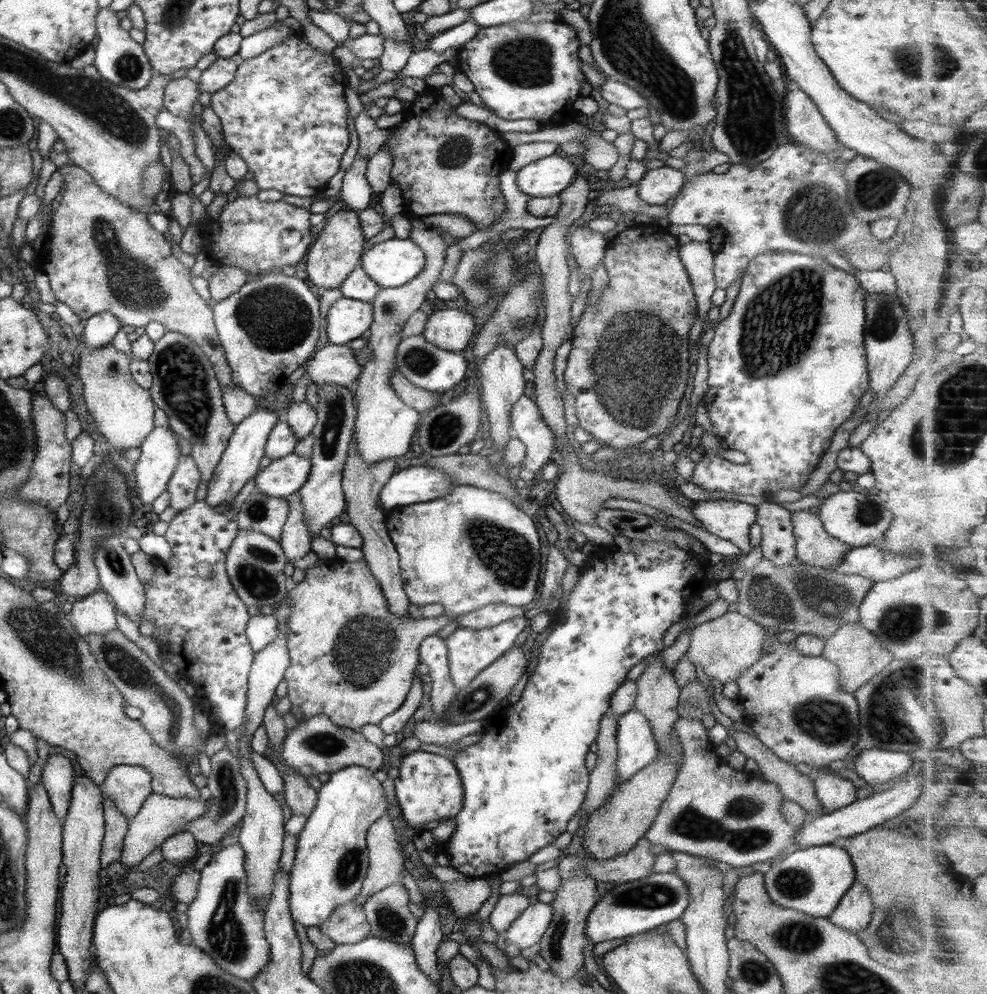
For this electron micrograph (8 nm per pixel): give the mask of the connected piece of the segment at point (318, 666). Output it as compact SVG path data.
M340 558L320 559L312 568L306 568L304 574L306 576L302 582L290 584L286 595L292 608L288 614L286 632L286 646L291 662L285 672L285 680L288 682L287 697L292 705L303 710L304 717L326 715L335 725L355 731L360 731L366 724L378 725L387 714L396 712L404 704L416 679L414 670L420 664L421 639L436 635L438 630L452 623L461 628L480 631L525 615L523 607L489 604L458 618L444 615L423 620L414 620L410 616L396 617L388 611L388 601L364 558L359 562L343 562Z

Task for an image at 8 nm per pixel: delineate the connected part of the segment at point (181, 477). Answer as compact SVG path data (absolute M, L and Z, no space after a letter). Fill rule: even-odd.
M181 457L176 470L169 480L167 491L170 494L170 505L179 512L194 504L196 489L200 484L201 472L196 461L189 457Z

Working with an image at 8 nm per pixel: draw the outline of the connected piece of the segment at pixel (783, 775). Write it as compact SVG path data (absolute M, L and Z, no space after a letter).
M728 729L728 734L737 743L737 750L756 760L759 774L768 782L777 784L784 799L797 802L807 812L823 809L816 796L812 776L802 774L795 765L781 761L756 735L735 729Z

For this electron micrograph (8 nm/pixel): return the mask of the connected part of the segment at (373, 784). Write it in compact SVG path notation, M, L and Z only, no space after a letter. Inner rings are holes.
M347 766L341 768L339 771L330 774L330 778L324 783L323 787L318 790L318 800L316 808L312 811L312 814L307 818L306 824L302 833L298 836L297 851L295 854L295 859L293 862L293 868L291 876L289 878L289 909L294 921L300 922L306 928L308 926L319 926L319 924L330 916L334 909L349 900L354 899L359 890L362 888L366 873L368 872L368 849L366 844L366 838L370 825L374 824L375 820L378 820L381 816L388 814L388 802L386 801L386 796L384 795L384 788L382 787L382 782L378 781L374 777L374 772L368 770L367 768L361 766Z

